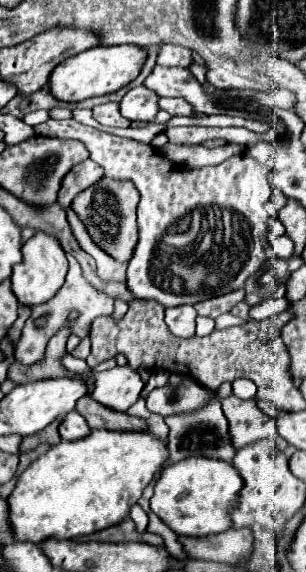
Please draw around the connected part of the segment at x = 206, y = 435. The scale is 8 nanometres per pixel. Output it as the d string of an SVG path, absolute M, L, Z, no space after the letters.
M210 400L208 406L204 406L200 412L194 412L194 414L168 416L166 424L170 428L170 434L168 434L168 460L164 462L164 466L176 464L188 456L206 456L206 458L218 458L218 460L230 462L236 454L236 450L230 444L228 420L222 414L218 400Z

